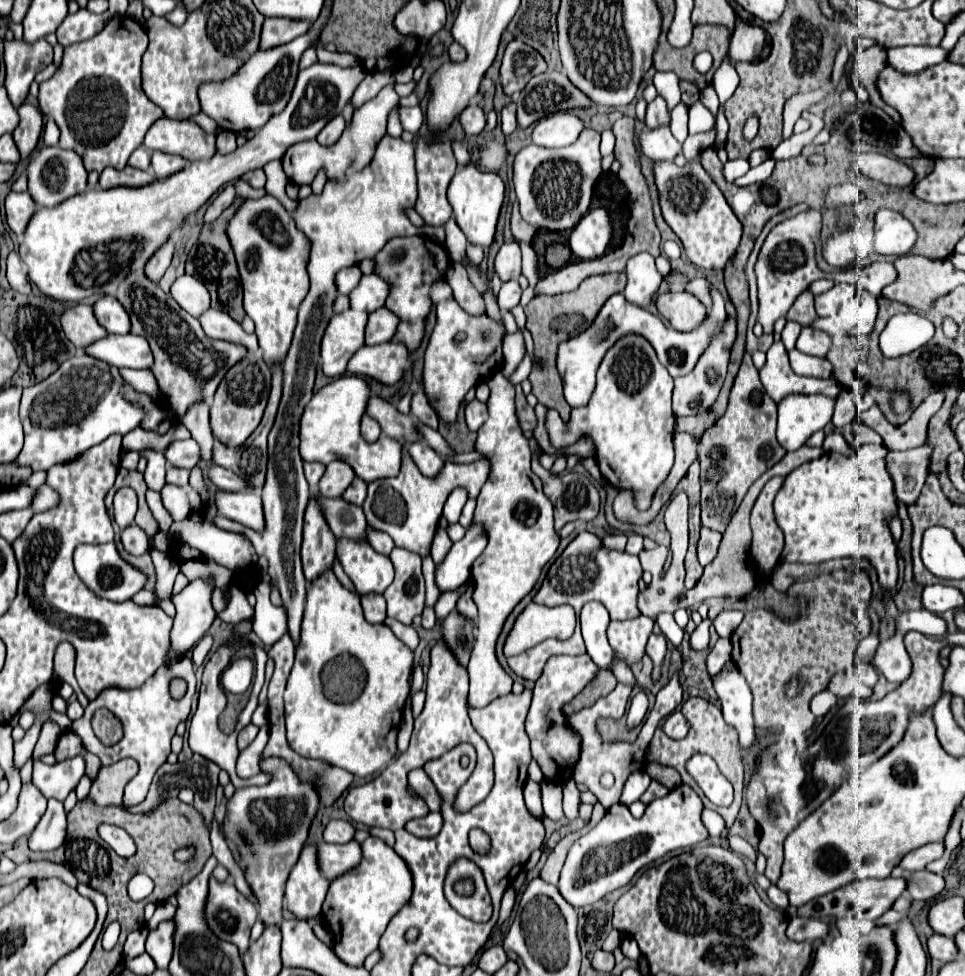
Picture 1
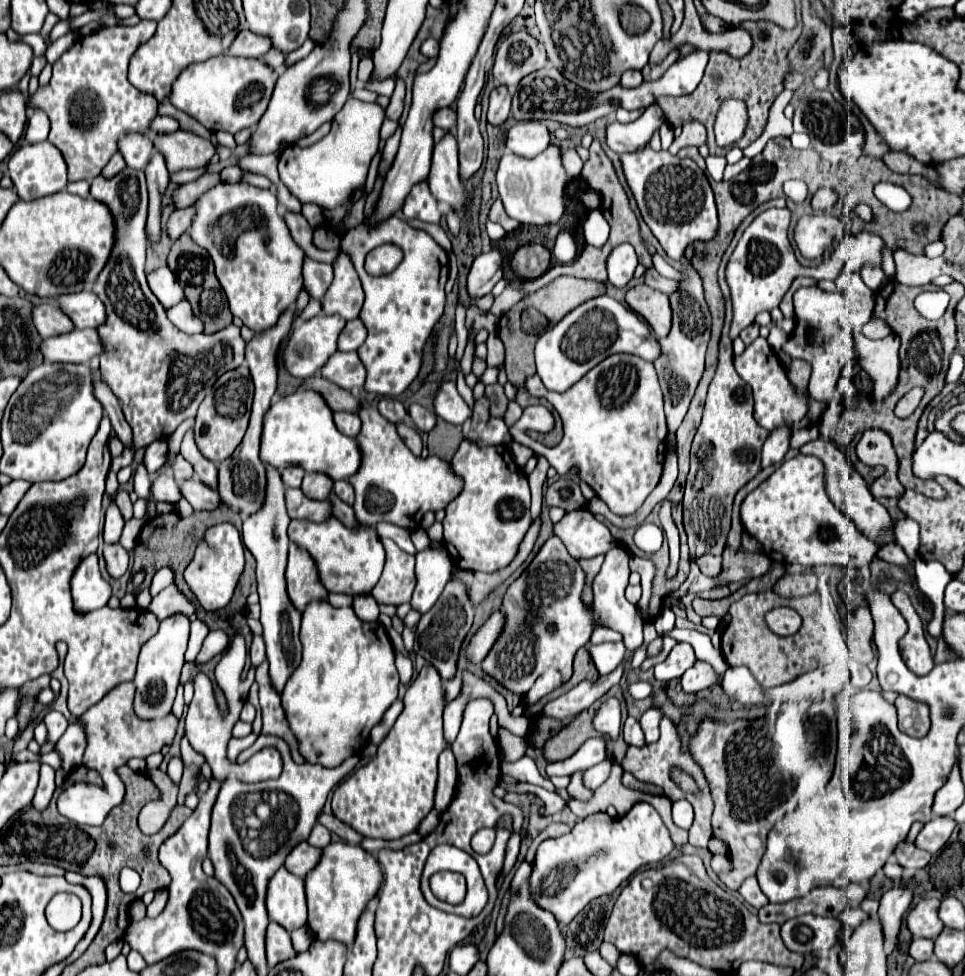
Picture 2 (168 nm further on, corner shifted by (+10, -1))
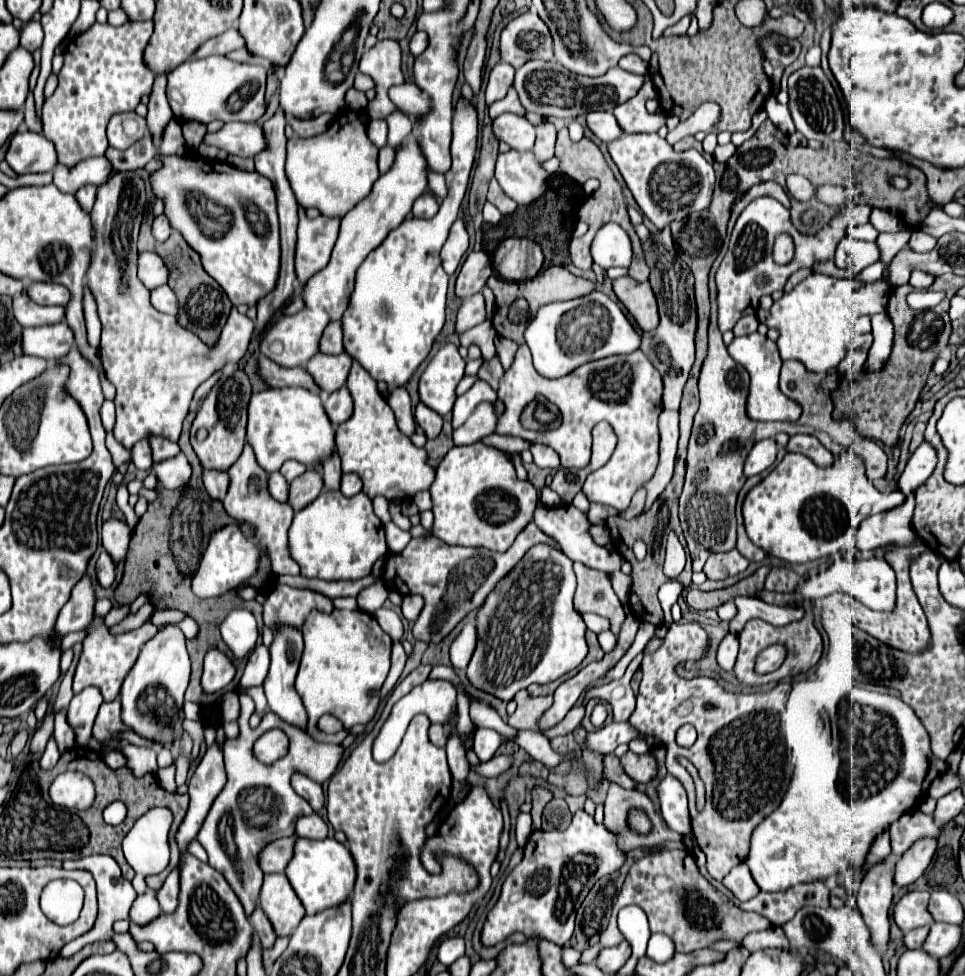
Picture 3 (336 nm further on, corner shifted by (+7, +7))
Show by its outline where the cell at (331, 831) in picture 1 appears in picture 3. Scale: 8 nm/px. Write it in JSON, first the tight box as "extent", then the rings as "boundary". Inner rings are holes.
{"extent":[296,813,328,839],"boundary":[[[312,813],[308,817],[298,819],[296,833],[298,837],[306,837],[306,839],[324,839],[328,837],[328,823],[318,813]]]}

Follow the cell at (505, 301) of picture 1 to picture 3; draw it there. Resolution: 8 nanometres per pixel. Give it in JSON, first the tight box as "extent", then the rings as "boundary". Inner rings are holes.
{"extent":[456,293,486,333],"boundary":[[[476,293],[468,299],[464,299],[460,311],[458,311],[458,321],[456,321],[456,331],[462,333],[474,325],[484,323],[486,317],[486,303],[484,303],[484,295]]]}

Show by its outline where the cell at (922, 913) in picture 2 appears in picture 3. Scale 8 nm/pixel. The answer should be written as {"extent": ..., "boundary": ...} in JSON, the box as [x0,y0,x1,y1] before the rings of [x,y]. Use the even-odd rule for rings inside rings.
{"extent":[894,891,934,933],"boundary":[[[910,891],[906,893],[898,905],[894,907],[894,921],[896,925],[906,933],[916,927],[932,925],[934,919],[928,911],[928,901],[930,893],[928,891]]]}

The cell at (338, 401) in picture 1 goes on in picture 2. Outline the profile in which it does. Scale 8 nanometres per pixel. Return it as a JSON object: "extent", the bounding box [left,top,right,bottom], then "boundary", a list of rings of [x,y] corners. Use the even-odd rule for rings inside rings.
{"extent":[261,391,361,481],"boundary":[[[295,391],[275,401],[263,417],[261,461],[275,469],[299,465],[307,473],[325,473],[333,481],[337,481],[347,479],[359,469],[361,451],[353,437],[337,431],[333,423],[333,413],[319,393]]]}

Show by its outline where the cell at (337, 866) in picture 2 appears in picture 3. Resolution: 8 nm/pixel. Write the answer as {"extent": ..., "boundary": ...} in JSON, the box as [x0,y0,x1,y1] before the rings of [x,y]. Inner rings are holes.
{"extent":[286,837,356,915],"boundary":[[[326,837],[322,841],[298,839],[296,841],[296,857],[292,857],[286,877],[292,881],[296,895],[306,907],[308,915],[316,915],[318,911],[338,907],[352,897],[356,883],[356,861],[346,845],[336,841],[334,837]]]}

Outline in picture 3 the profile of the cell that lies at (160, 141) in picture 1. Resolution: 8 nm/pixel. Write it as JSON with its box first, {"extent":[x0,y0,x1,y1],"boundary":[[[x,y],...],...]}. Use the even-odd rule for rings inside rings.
{"extent":[204,123,266,157],"boundary":[[[226,123],[220,131],[206,133],[204,143],[238,157],[254,157],[266,147],[262,127],[256,123]]]}

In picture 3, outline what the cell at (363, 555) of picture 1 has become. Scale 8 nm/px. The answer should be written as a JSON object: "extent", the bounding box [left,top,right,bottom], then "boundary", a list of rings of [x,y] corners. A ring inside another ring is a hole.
{"extent":[288,491,386,581],"boundary":[[[322,491],[316,501],[294,515],[288,535],[292,559],[300,565],[304,577],[326,581],[362,579],[372,573],[376,559],[386,553],[382,521],[374,515],[372,501],[364,493],[344,497],[340,491]]]}

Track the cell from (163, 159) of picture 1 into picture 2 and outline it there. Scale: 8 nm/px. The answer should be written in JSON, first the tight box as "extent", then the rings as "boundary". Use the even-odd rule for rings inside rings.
{"extent":[117,133,153,169],"boundary":[[[127,133],[117,141],[119,153],[125,157],[127,167],[131,169],[145,169],[149,163],[149,157],[153,153],[153,141],[149,135],[143,133]]]}

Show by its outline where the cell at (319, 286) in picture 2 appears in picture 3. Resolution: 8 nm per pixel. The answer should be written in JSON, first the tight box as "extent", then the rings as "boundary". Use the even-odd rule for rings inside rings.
{"extent":[296,207,340,285],"boundary":[[[298,207],[298,243],[296,243],[296,275],[302,285],[328,265],[332,245],[338,237],[340,219],[306,217],[306,209]]]}

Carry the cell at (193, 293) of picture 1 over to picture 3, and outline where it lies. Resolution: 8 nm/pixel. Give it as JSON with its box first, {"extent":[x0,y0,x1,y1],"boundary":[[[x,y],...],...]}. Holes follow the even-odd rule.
{"extent":[138,253,168,291],"boundary":[[[140,253],[138,277],[152,291],[168,283],[168,267],[156,253]]]}

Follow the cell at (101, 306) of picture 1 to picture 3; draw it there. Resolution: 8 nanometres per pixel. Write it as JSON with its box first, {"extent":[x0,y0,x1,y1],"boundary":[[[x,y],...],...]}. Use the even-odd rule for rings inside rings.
{"extent":[28,283,72,307],"boundary":[[[30,283],[28,295],[32,297],[32,301],[36,301],[40,305],[62,305],[62,307],[66,307],[72,299],[70,291],[64,285],[56,285],[56,283]]]}

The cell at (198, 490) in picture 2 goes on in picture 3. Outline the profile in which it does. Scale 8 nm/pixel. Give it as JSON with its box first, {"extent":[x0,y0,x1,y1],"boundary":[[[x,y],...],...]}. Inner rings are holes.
{"extent":[154,453,192,489],"boundary":[[[180,453],[178,457],[172,457],[168,461],[156,463],[154,471],[160,479],[160,485],[166,489],[184,489],[190,483],[192,477],[192,467],[188,463],[188,459],[184,457],[184,453]]]}

